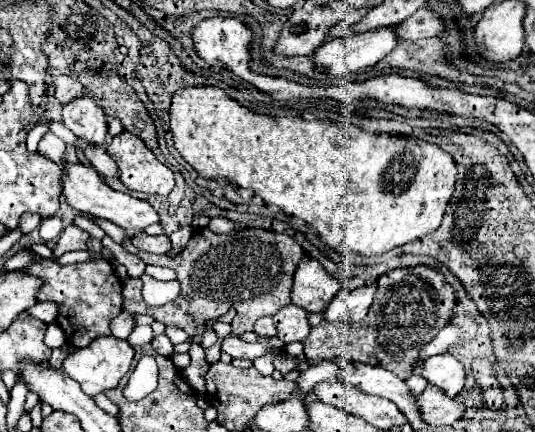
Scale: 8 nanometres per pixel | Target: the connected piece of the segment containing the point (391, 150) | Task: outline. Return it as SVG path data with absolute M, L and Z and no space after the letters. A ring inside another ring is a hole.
M214 85L184 87L174 93L170 131L180 155L202 177L222 177L238 187L254 189L266 205L276 205L284 213L304 219L318 231L324 243L344 255L380 255L438 229L458 175L456 161L448 157L442 147L420 137L366 133L358 127L338 127L330 121L304 121L302 117L260 115Z

